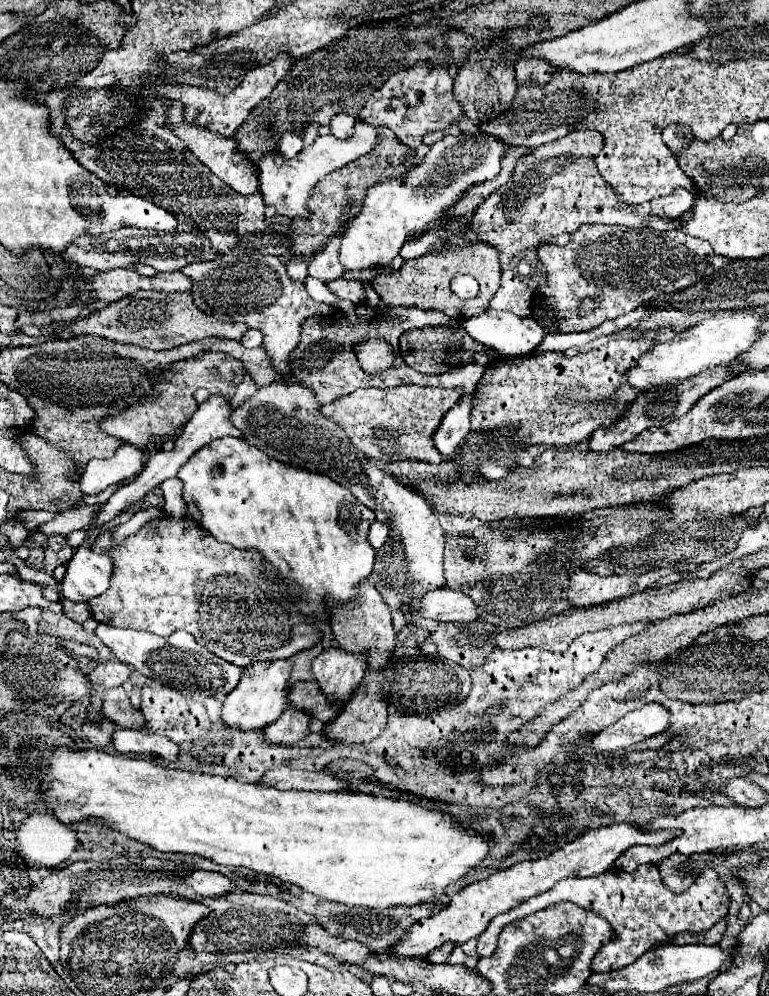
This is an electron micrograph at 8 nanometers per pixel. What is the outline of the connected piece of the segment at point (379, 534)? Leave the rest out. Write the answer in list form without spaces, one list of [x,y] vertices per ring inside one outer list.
[[[375,520],[373,524],[371,524],[371,528],[369,528],[369,534],[367,534],[367,540],[369,540],[369,544],[371,544],[371,548],[381,548],[383,544],[385,544],[385,540],[387,540],[387,526],[383,524],[383,522],[379,522],[379,520]]]

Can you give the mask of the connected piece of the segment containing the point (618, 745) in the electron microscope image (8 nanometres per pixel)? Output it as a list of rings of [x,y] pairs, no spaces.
[[[645,704],[639,710],[629,712],[613,726],[607,726],[591,740],[595,752],[615,752],[625,750],[631,744],[647,740],[663,732],[669,724],[669,710],[661,704]]]

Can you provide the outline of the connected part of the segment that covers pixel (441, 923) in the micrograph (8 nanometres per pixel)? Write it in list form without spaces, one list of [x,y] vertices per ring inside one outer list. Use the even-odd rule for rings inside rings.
[[[627,822],[611,824],[611,826],[605,826],[599,830],[589,830],[583,836],[579,836],[577,840],[565,844],[561,850],[555,850],[547,858],[533,860],[533,862],[521,862],[521,864],[515,864],[507,870],[501,870],[501,872],[489,876],[487,880],[469,884],[459,894],[455,894],[443,910],[439,910],[437,914],[433,914],[429,918],[415,922],[405,936],[401,936],[393,946],[387,948],[387,952],[391,956],[425,958],[431,950],[441,948],[447,942],[453,942],[455,946],[459,946],[459,944],[479,936],[495,916],[523,904],[525,900],[529,900],[537,894],[543,894],[545,890],[553,888],[559,880],[569,878],[569,876],[587,878],[587,876],[603,874],[613,868],[615,858],[619,858],[619,854],[623,854],[623,850],[637,846],[637,844],[647,844],[647,846],[663,844],[663,842],[671,840],[671,836],[675,836],[675,832],[671,832],[671,830],[643,832],[637,828],[637,824],[627,824]]]

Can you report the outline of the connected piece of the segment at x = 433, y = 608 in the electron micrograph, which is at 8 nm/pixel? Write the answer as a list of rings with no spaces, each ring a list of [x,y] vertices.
[[[441,588],[435,592],[427,592],[419,602],[411,604],[409,618],[429,618],[437,622],[471,622],[477,618],[475,602],[463,594],[461,590]]]

